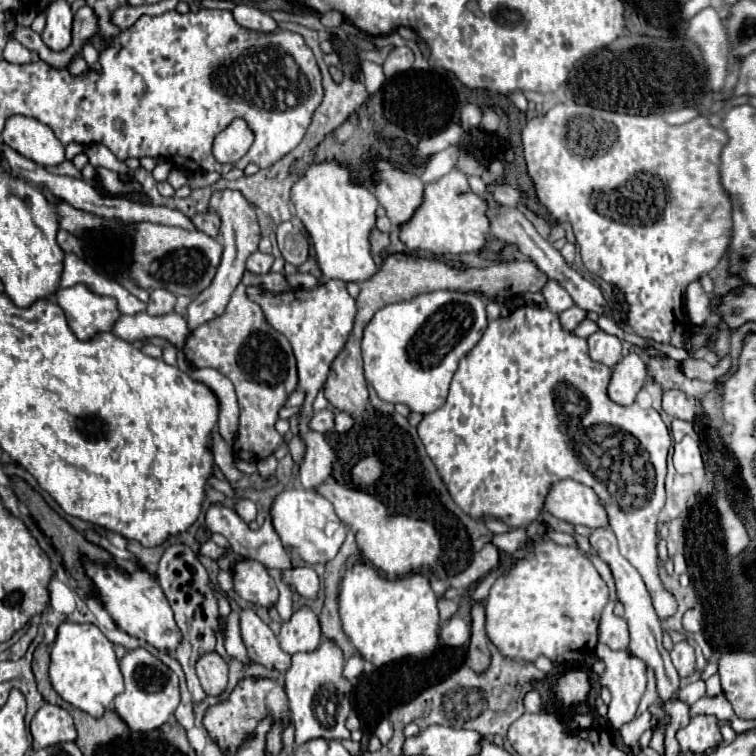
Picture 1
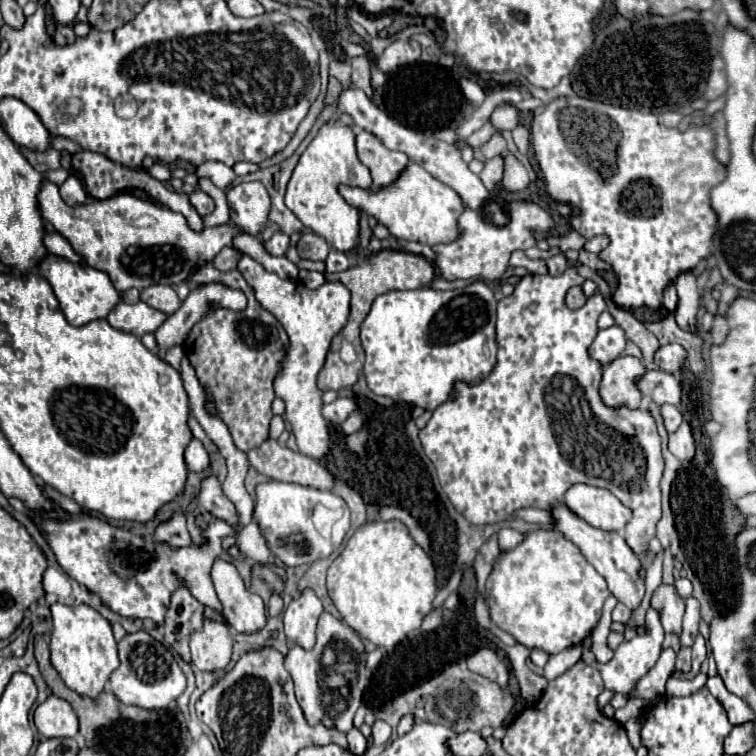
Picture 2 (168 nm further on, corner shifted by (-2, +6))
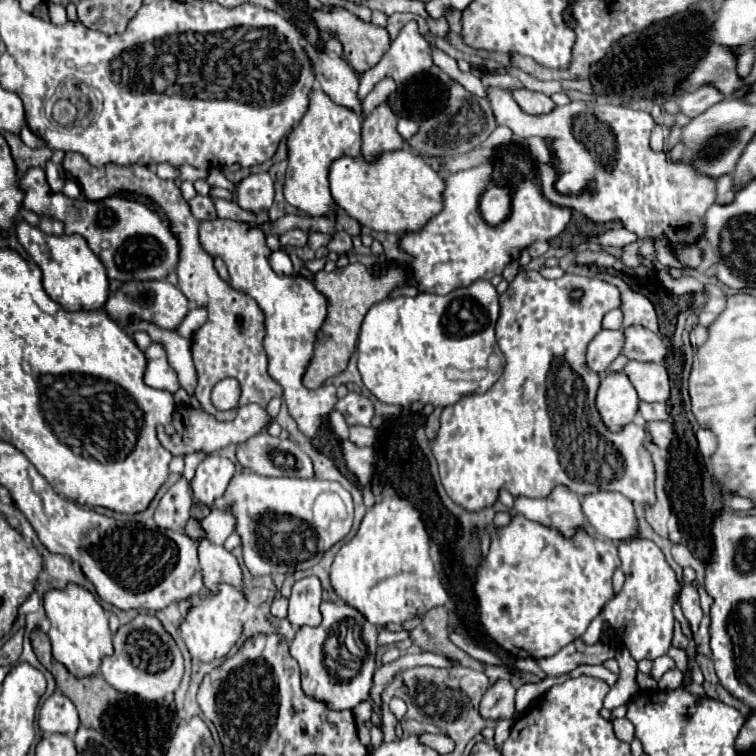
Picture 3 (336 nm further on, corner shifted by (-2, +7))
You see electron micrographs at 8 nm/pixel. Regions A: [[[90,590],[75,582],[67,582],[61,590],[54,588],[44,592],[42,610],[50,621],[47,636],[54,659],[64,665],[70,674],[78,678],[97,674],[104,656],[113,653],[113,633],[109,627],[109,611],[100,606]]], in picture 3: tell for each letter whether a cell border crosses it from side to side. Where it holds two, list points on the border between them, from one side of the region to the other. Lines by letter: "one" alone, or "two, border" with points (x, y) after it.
A: one

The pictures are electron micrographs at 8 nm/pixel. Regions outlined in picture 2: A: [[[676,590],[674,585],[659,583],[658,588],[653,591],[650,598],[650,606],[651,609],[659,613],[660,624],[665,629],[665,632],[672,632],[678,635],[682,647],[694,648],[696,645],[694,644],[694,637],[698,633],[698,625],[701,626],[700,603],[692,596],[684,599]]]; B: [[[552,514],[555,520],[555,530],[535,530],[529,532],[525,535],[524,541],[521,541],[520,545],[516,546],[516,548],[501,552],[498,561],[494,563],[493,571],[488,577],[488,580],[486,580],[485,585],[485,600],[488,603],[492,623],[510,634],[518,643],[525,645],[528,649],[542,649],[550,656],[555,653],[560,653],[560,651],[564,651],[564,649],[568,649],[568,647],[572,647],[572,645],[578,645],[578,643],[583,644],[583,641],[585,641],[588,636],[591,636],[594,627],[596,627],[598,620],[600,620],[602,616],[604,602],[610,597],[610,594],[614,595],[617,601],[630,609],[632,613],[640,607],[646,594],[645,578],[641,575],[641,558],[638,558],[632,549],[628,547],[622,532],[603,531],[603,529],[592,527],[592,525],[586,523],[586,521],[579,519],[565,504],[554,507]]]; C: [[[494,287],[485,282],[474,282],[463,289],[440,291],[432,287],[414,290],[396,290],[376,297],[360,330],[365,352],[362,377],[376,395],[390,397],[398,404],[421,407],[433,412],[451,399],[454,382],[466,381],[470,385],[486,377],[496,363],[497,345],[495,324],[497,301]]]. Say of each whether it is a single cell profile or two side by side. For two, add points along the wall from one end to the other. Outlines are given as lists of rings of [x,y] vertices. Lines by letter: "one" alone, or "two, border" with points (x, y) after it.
A: two, border (685, 599), (682, 617), (680, 635)
B: two, border (555, 530), (559, 530), (579, 549), (605, 580), (607, 589), (611, 593)
C: one

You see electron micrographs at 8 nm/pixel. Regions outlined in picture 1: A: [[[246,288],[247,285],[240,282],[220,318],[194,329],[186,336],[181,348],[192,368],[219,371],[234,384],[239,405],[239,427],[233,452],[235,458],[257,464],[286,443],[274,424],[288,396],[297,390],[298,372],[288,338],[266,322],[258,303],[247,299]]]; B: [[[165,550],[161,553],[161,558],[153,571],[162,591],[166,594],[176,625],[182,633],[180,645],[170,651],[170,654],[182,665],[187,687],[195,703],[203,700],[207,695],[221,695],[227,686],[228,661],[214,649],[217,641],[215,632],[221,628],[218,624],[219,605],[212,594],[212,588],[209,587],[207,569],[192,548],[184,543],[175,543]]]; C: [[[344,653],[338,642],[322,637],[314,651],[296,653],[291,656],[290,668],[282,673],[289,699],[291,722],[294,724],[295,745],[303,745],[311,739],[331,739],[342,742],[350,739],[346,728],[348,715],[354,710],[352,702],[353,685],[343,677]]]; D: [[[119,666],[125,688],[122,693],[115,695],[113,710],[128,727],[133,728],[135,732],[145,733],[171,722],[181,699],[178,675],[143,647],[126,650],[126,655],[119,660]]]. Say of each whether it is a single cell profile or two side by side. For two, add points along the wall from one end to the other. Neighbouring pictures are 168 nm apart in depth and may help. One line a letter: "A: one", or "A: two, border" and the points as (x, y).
A: one
B: two, border (215, 650), (203, 652), (194, 663), (195, 675), (207, 694)
C: one
D: one

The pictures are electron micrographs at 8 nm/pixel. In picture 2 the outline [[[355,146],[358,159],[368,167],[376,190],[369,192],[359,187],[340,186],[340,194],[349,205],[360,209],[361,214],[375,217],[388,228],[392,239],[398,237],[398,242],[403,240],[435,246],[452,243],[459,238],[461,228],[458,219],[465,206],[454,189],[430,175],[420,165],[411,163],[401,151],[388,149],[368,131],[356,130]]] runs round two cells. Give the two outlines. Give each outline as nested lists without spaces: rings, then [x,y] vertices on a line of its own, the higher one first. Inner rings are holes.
[[[363,129],[356,130],[355,146],[358,159],[368,167],[376,189],[392,186],[411,163],[404,153],[388,149],[378,137]]]
[[[409,163],[392,186],[369,192],[359,187],[339,187],[340,194],[349,205],[360,209],[361,214],[375,217],[381,225],[385,225],[400,242],[420,242],[435,246],[456,241],[461,235],[458,219],[465,211],[460,195],[448,185],[445,185],[428,171],[416,163]]]

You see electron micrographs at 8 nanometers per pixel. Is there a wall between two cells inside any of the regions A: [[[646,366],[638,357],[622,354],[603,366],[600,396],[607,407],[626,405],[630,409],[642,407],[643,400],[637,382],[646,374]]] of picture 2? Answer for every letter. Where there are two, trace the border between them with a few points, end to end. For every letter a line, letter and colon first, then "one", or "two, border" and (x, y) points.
A: one

